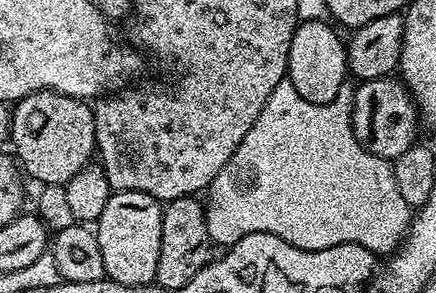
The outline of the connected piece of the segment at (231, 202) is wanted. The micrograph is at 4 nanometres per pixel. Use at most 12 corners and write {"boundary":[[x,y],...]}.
{"boundary":[[275,84],[209,240],[388,256],[415,217],[350,103]]}

